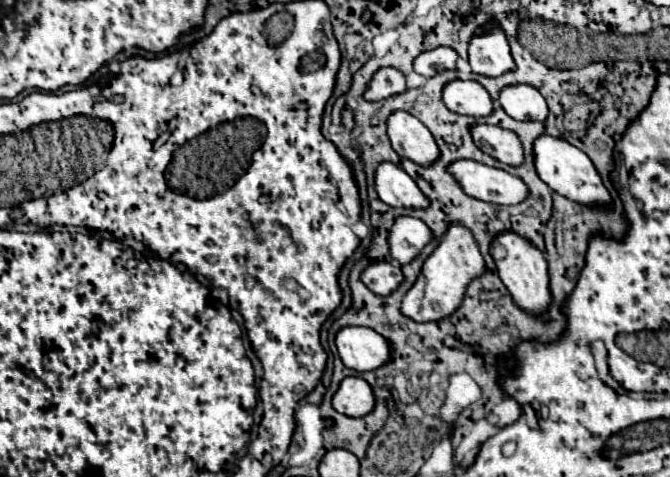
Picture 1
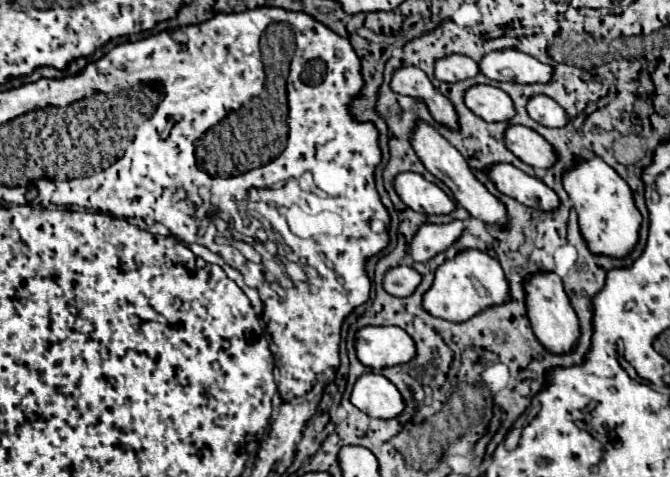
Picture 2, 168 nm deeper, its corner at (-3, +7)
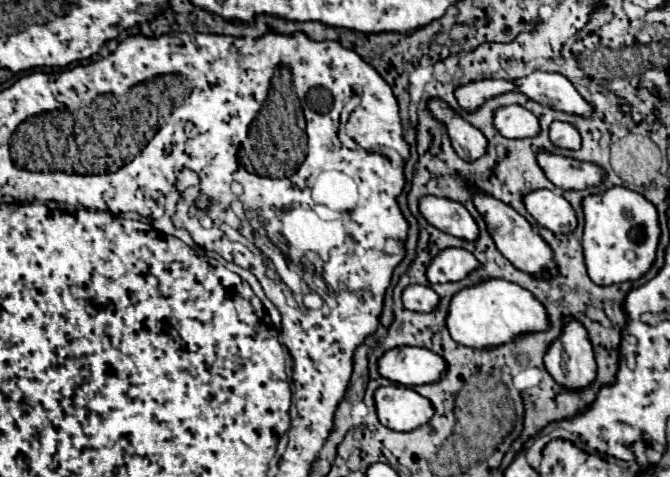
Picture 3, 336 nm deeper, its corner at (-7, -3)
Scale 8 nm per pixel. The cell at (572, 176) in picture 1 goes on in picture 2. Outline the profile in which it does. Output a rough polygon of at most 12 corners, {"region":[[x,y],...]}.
{"region":[[578,160],[564,188],[588,250],[626,258],[642,214],[604,160]]}

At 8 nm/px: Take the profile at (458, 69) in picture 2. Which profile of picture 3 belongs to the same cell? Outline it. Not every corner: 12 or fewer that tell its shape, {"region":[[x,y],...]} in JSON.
{"region":[[476,80],[454,90],[464,110],[476,110],[500,92],[514,92],[508,80]]}

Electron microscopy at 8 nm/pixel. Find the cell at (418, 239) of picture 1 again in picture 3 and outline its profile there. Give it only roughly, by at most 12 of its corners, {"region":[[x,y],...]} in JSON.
{"region":[[444,248],[426,268],[430,284],[462,280],[478,268],[464,248]]}

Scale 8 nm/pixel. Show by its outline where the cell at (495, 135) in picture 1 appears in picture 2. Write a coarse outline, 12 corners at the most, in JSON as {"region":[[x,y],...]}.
{"region":[[526,126],[506,130],[506,146],[532,168],[556,164],[556,150]]}

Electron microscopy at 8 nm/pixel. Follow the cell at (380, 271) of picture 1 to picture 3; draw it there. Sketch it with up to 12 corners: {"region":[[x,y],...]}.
{"region":[[410,284],[402,304],[414,312],[430,312],[438,294],[424,284]]}

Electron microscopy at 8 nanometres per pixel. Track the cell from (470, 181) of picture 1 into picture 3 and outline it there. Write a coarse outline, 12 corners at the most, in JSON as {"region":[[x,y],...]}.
{"region":[[526,192],[528,214],[556,234],[576,228],[576,214],[562,194]]}

